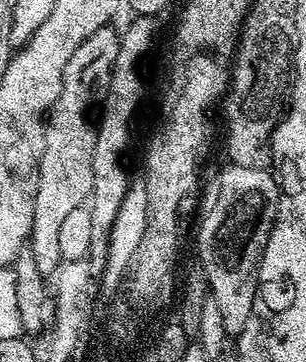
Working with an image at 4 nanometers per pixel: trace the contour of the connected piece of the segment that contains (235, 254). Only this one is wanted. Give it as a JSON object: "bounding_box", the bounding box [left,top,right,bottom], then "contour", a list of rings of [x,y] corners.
{"bounding_box":[196,164,281,336],"contour":[[[225,164],[225,167],[218,172],[213,178],[213,183],[206,185],[203,190],[203,197],[199,202],[199,218],[201,214],[201,223],[197,226],[197,256],[196,261],[201,264],[203,272],[206,274],[206,284],[209,286],[208,297],[215,300],[215,304],[219,307],[219,316],[223,319],[223,328],[226,335],[236,336],[243,332],[243,328],[247,328],[247,316],[251,316],[251,308],[255,304],[255,292],[257,291],[257,277],[259,276],[259,268],[263,260],[263,252],[267,248],[267,240],[271,236],[271,228],[273,221],[277,219],[277,202],[281,198],[279,182],[269,170],[260,170],[259,168],[243,168],[232,164]]]}

